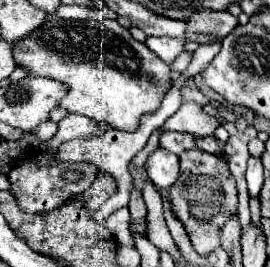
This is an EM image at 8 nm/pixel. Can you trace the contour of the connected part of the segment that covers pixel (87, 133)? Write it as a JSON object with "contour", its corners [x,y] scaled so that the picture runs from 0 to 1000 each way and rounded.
{"contour":[[[252,427],[237,449],[215,457],[215,494],[163,539],[163,562],[178,569],[207,569],[222,532],[244,524],[274,524],[274,517],[304,517],[304,524],[333,524],[356,509],[370,464],[356,464],[356,449],[326,442],[326,434],[289,434],[289,427]]]}

